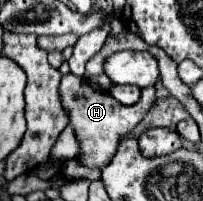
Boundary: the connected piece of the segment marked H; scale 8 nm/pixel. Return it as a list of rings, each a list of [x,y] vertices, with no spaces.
[[[74,74],[62,76],[60,94],[62,94],[62,104],[68,110],[70,124],[76,128],[76,138],[78,138],[80,148],[82,148],[80,162],[84,166],[88,166],[88,168],[106,166],[110,162],[110,158],[114,156],[120,138],[124,134],[128,134],[146,116],[152,102],[156,100],[154,88],[144,88],[142,96],[140,96],[140,100],[136,104],[124,106],[118,100],[114,100],[108,92],[94,92],[92,86],[84,78],[78,78]]]

